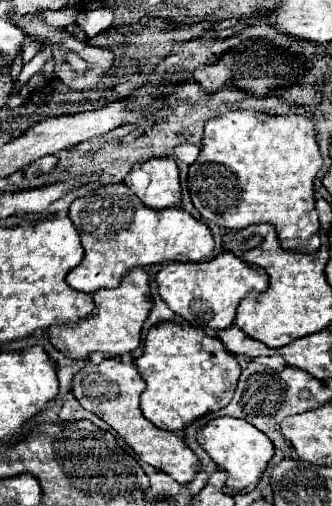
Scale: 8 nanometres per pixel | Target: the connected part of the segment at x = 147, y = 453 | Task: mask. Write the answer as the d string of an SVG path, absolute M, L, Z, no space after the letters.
M107 358L101 364L89 362L75 378L73 378L73 394L81 402L81 406L101 420L105 420L133 450L135 454L155 466L161 472L167 472L179 484L187 484L201 470L201 462L197 454L175 434L167 430L159 430L153 426L139 408L139 396L145 390L145 382L139 370L133 364L125 364L115 358Z

